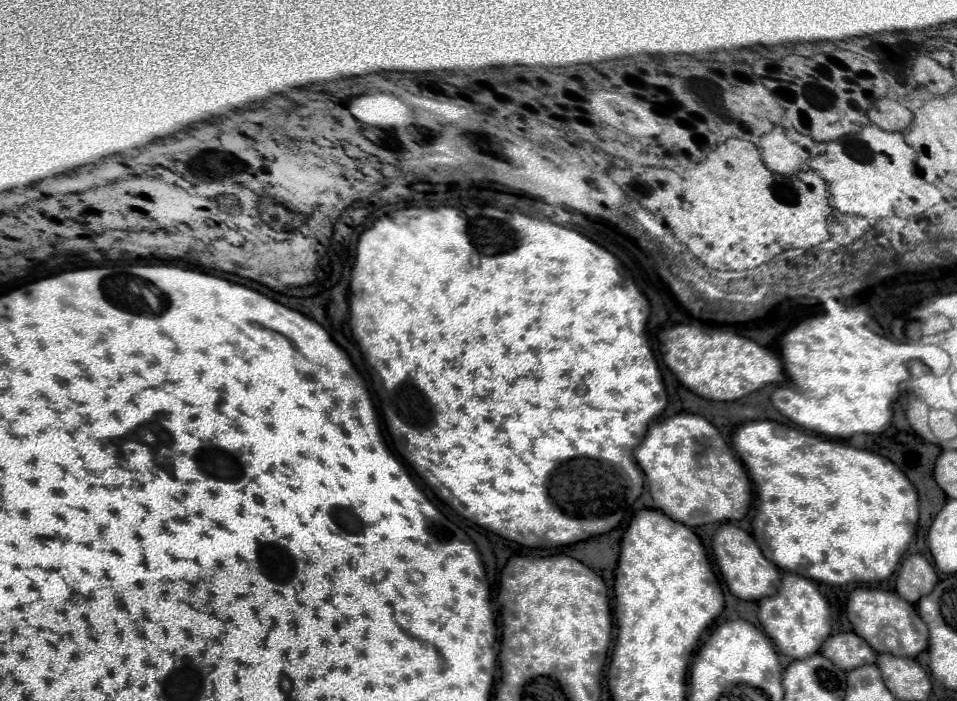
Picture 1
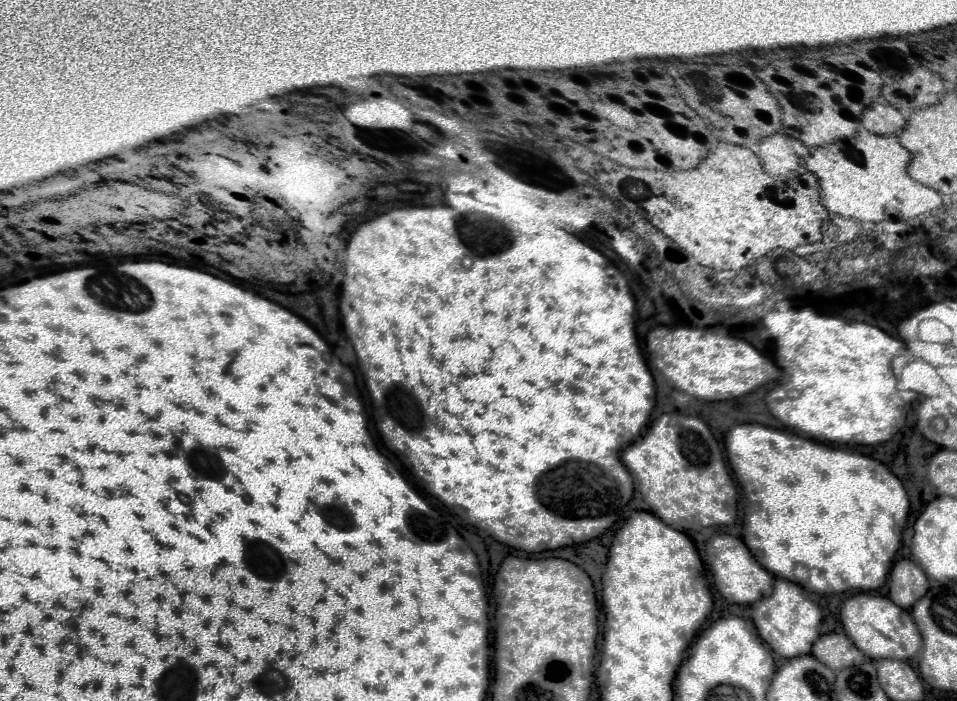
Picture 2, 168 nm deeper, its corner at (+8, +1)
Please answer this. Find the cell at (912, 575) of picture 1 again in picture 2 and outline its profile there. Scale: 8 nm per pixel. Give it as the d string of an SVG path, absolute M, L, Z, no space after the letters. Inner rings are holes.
M898 560L890 572L890 600L900 608L910 610L920 596L928 592L928 578L912 560Z

